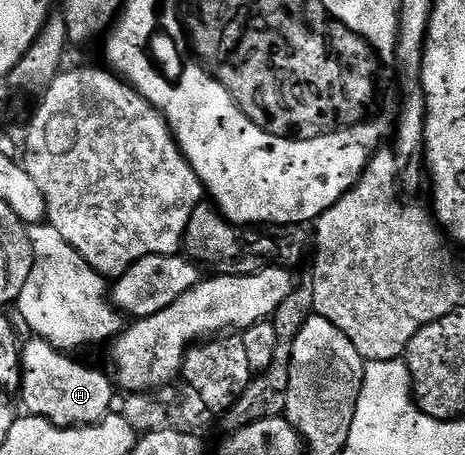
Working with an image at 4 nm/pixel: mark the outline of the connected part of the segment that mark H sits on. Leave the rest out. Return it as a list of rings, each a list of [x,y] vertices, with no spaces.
[[[30,338],[30,341],[21,345],[22,349],[22,387],[20,397],[27,413],[31,416],[40,416],[45,420],[51,420],[62,428],[73,428],[80,424],[97,424],[111,411],[110,403],[114,400],[116,385],[109,375],[106,376],[98,368],[89,368],[78,360],[73,360],[73,355],[65,351],[53,348],[46,340]]]

